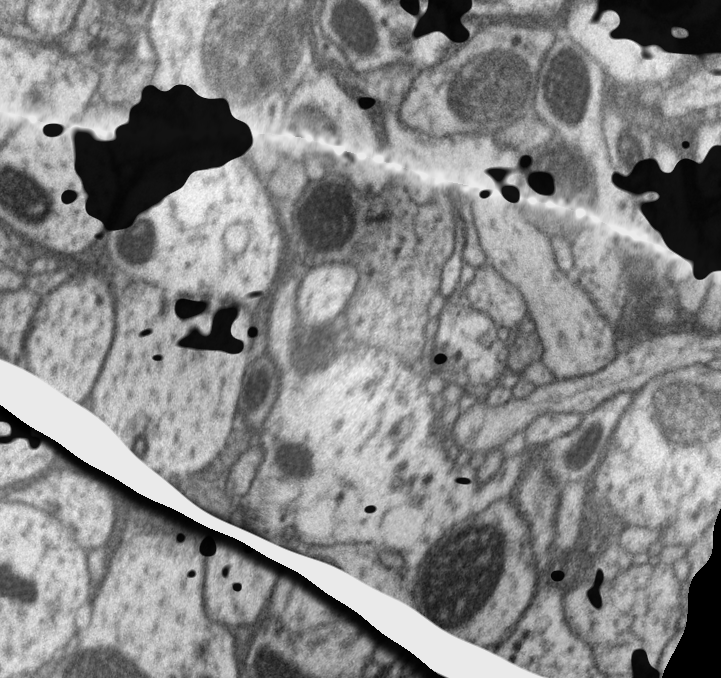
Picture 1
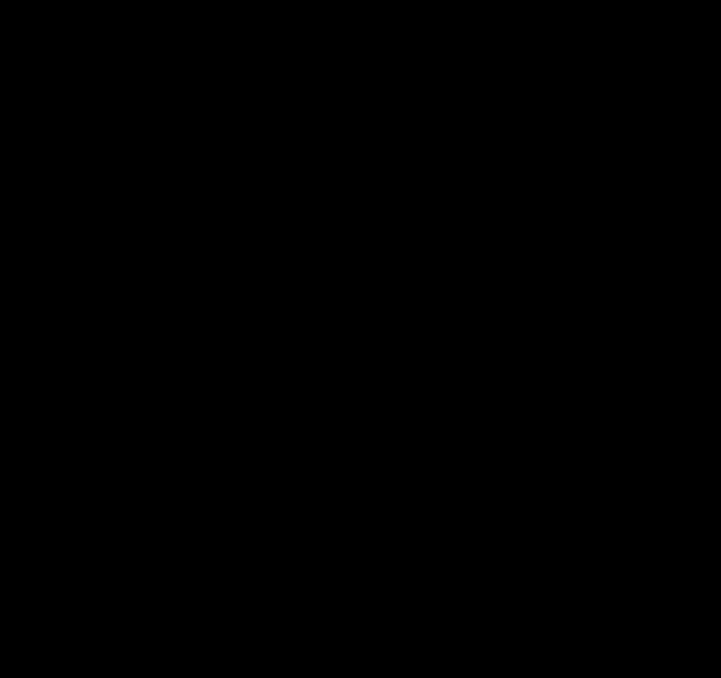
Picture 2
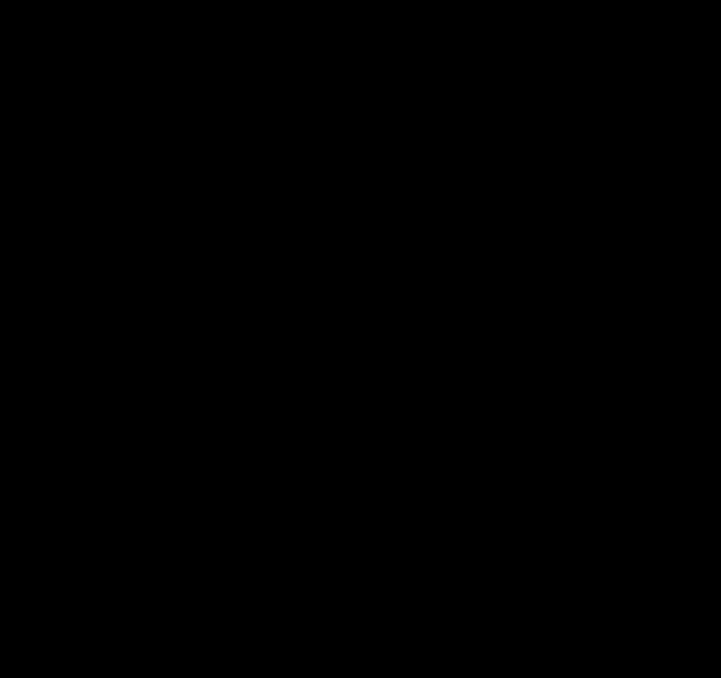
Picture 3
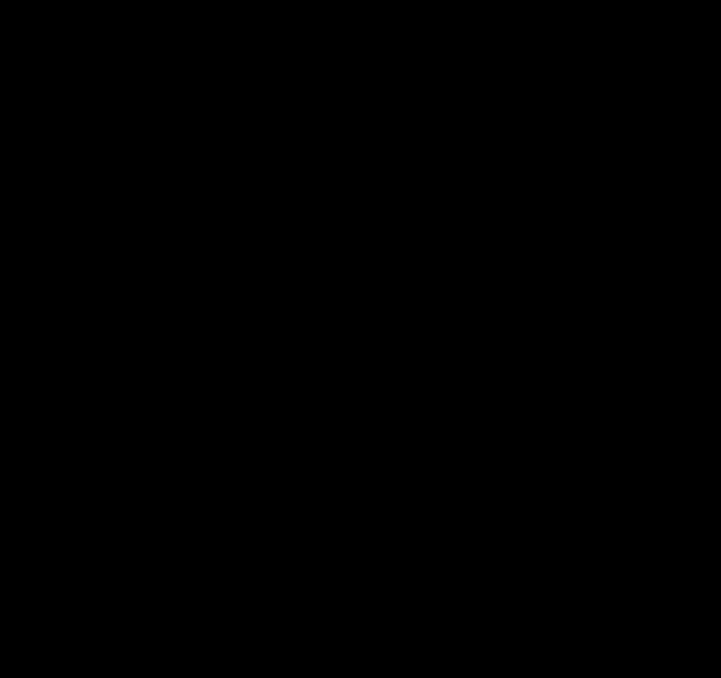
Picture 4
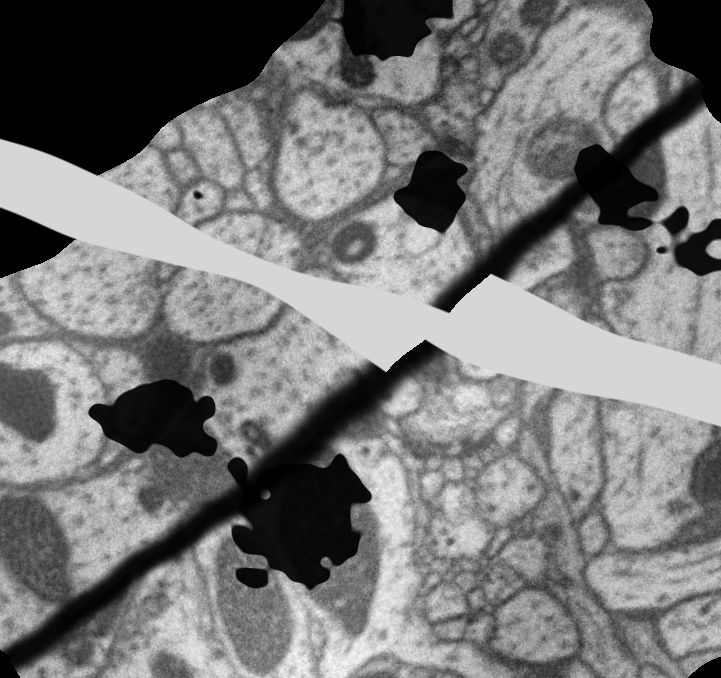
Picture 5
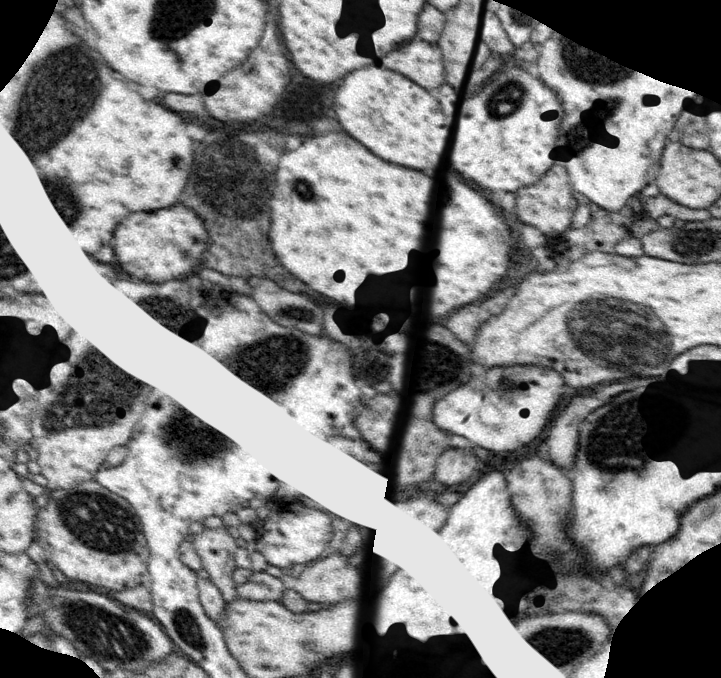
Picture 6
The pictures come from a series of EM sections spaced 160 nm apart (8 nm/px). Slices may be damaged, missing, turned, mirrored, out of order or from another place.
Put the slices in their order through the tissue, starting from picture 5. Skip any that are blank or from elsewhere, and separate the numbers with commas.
5, 6, 1

